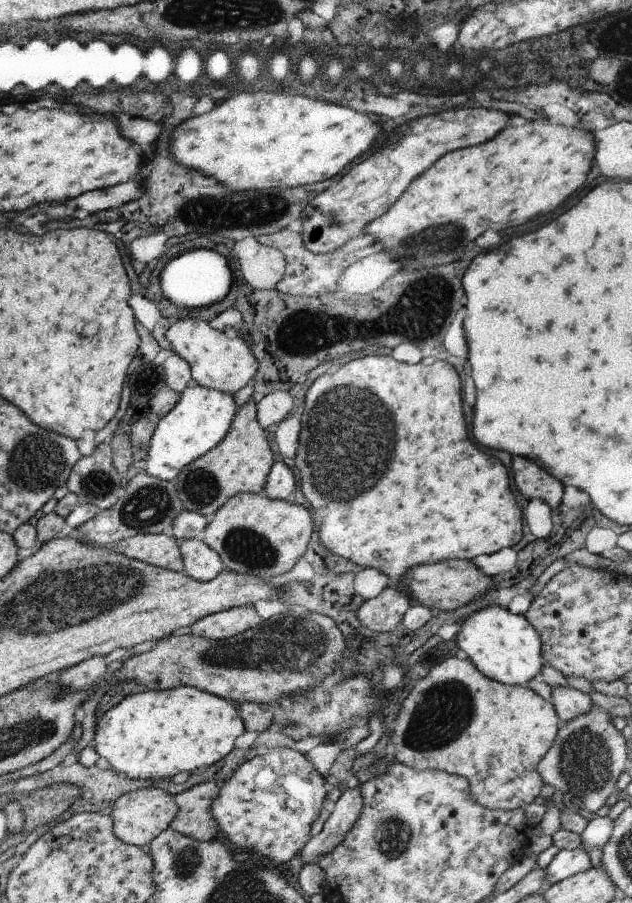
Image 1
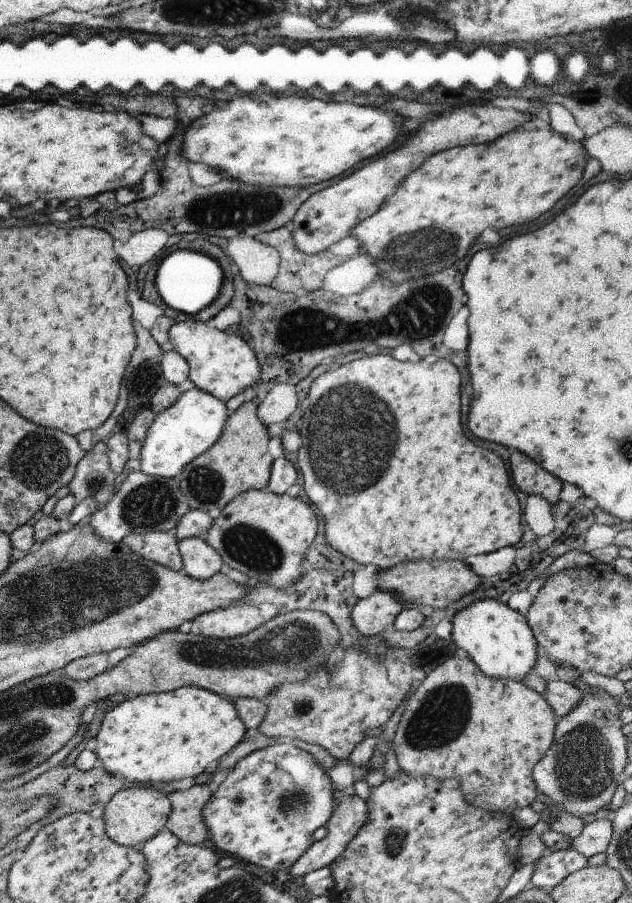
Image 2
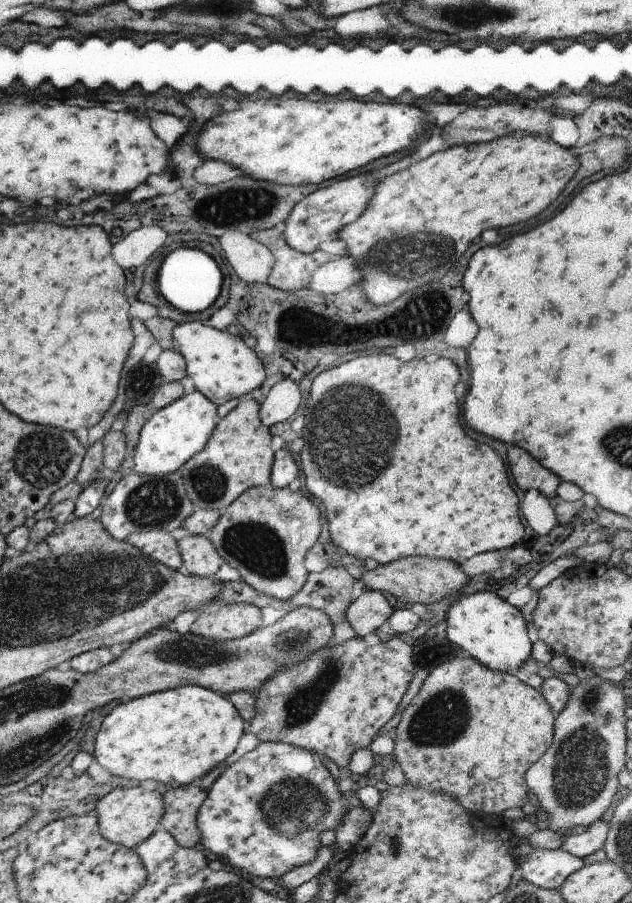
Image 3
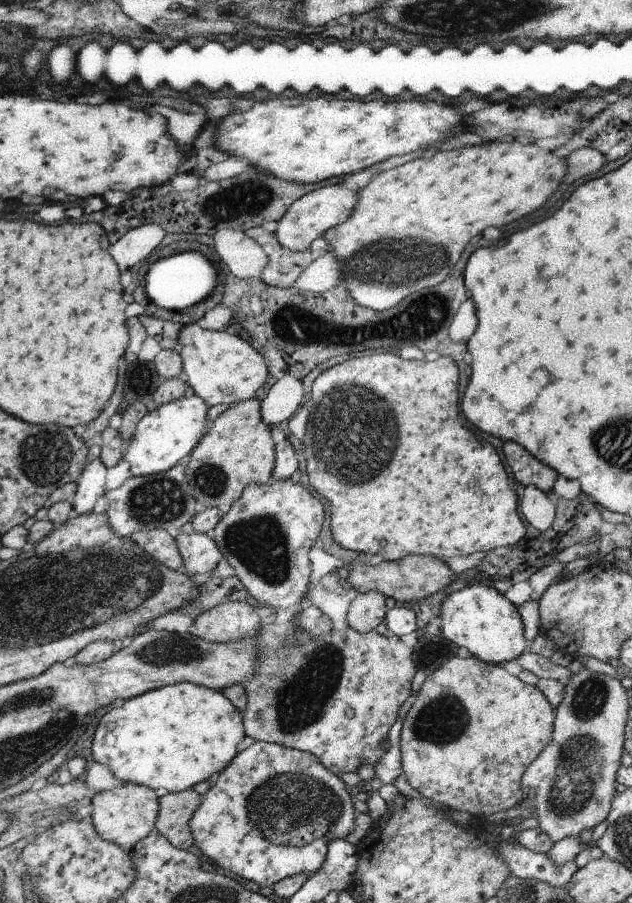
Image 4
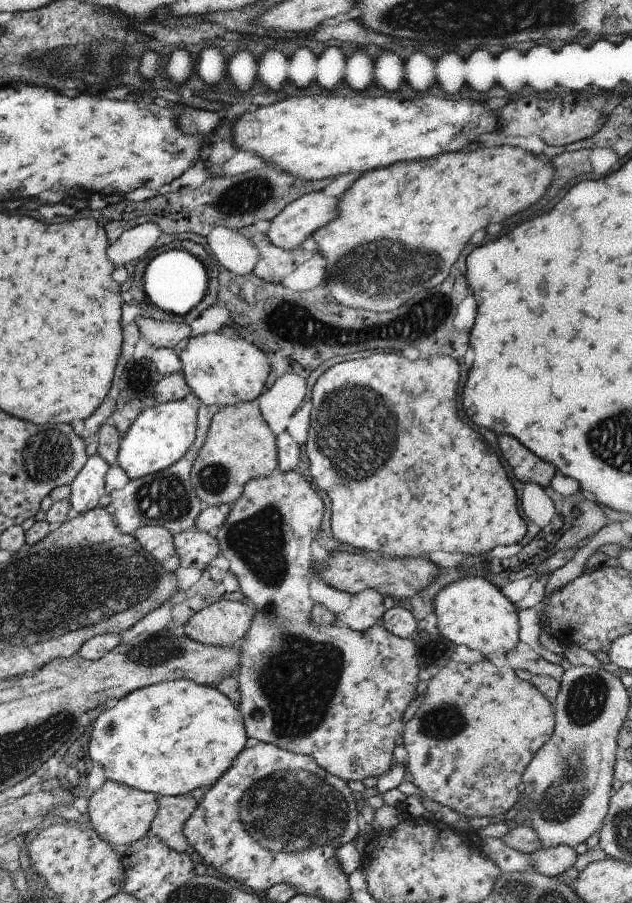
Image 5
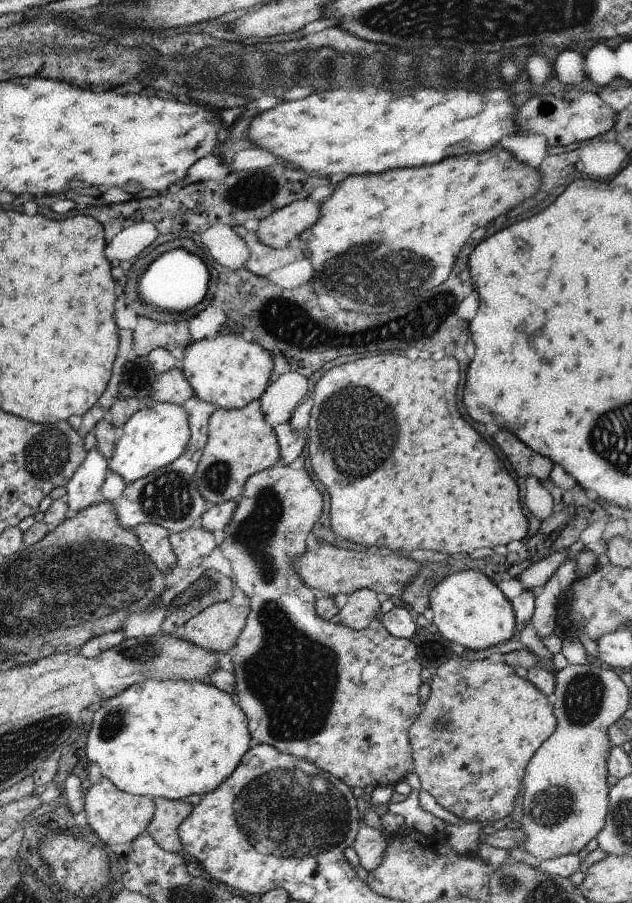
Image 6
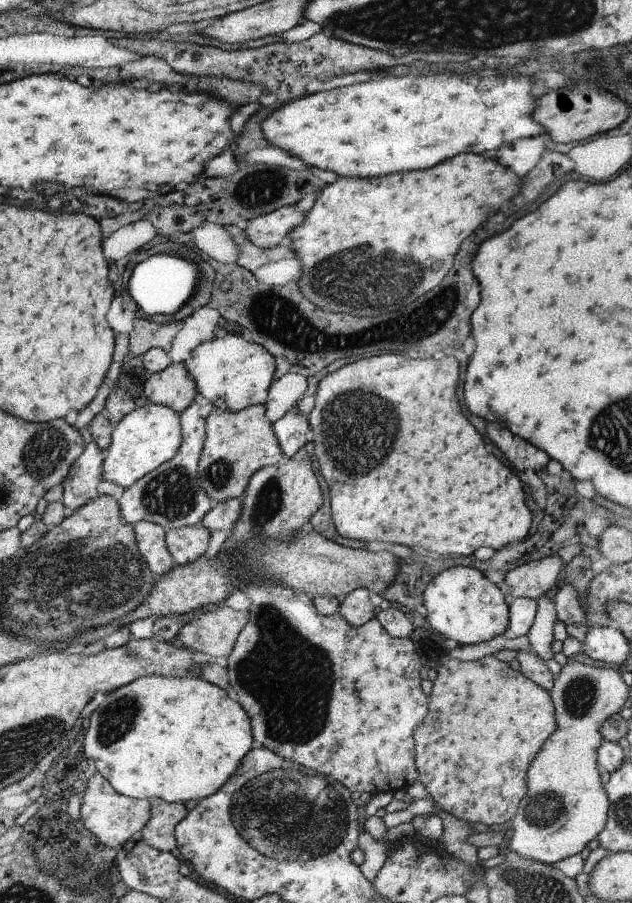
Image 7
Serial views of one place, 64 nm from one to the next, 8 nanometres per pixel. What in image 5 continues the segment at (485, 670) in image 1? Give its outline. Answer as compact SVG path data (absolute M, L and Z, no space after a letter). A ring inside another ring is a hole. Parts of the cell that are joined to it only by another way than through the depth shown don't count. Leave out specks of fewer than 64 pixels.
M461 576L459 580L443 586L433 598L433 612L437 616L437 630L449 642L463 644L477 650L483 658L489 652L511 652L521 644L517 640L517 606L503 596L503 592L479 576Z

